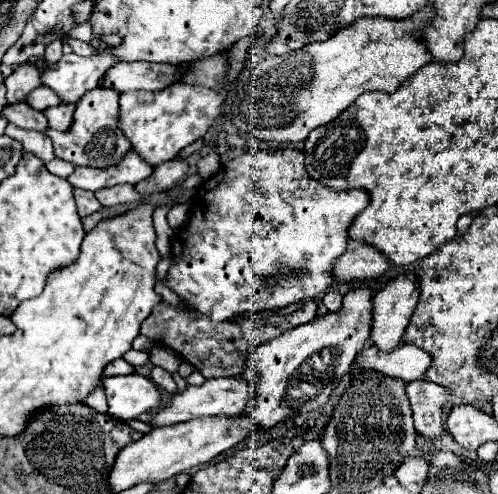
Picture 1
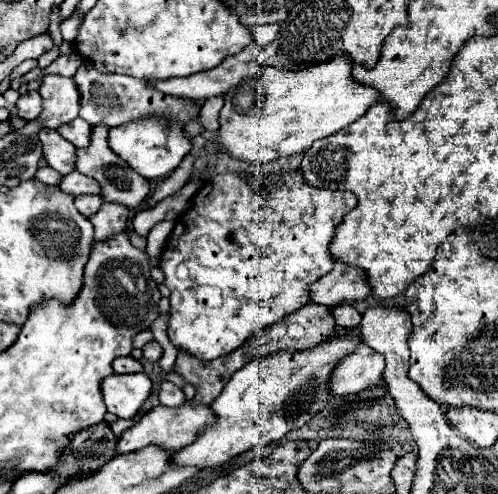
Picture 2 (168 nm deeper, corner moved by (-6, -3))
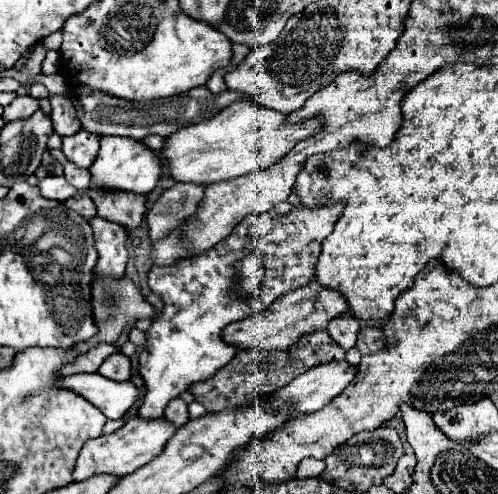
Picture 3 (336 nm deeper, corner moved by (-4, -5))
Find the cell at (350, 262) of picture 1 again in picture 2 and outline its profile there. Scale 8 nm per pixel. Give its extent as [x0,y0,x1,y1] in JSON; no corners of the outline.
[308,263,370,309]

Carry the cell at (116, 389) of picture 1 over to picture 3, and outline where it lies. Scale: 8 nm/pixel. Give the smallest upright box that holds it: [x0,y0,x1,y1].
[62,373,140,419]

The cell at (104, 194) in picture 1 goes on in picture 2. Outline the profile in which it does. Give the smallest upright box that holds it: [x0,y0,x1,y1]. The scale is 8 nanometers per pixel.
[92,203,128,241]

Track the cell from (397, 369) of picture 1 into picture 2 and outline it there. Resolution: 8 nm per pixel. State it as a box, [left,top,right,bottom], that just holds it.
[330,345,384,397]

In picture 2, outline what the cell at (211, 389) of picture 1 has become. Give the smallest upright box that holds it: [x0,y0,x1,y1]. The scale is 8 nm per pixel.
[116,401,212,455]

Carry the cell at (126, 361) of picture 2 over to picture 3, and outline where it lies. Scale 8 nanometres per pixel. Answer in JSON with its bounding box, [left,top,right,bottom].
[98,353,132,381]

